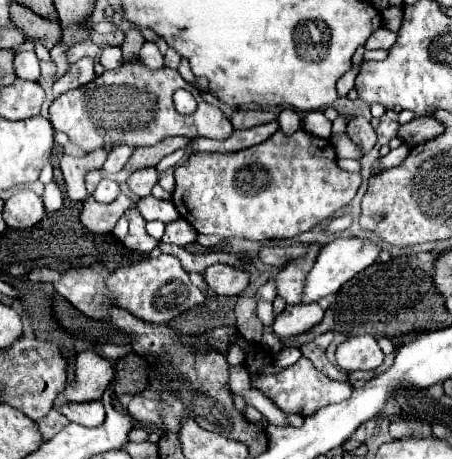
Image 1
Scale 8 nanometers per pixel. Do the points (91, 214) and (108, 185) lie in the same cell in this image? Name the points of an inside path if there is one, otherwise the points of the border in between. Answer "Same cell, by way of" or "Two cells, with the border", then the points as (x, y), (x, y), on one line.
Two cells, with the border (93, 195), (97, 202), (110, 204), (118, 198), (118, 195), (120, 195), (120, 193)

